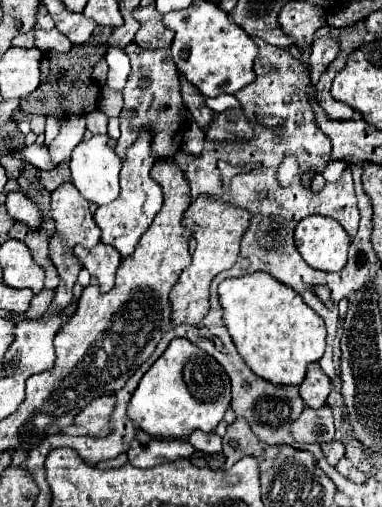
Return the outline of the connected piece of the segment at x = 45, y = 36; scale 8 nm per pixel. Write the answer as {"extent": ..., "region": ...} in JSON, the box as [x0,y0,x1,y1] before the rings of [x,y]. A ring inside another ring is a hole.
{"extent":[34,27,72,53],"region":[[[36,27],[34,39],[36,39],[36,41],[34,41],[34,47],[36,47],[36,49],[42,49],[42,51],[58,51],[58,53],[66,53],[66,51],[72,47],[72,43],[70,43],[60,31],[56,31],[56,29],[44,31],[44,29]]]}

